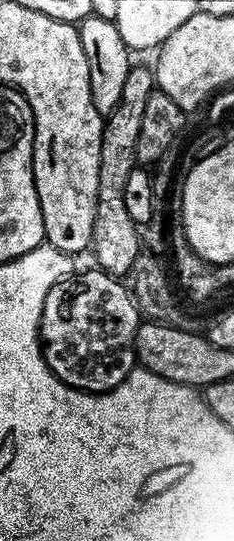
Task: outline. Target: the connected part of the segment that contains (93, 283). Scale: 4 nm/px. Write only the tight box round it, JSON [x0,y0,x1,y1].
[38,268,140,394]

